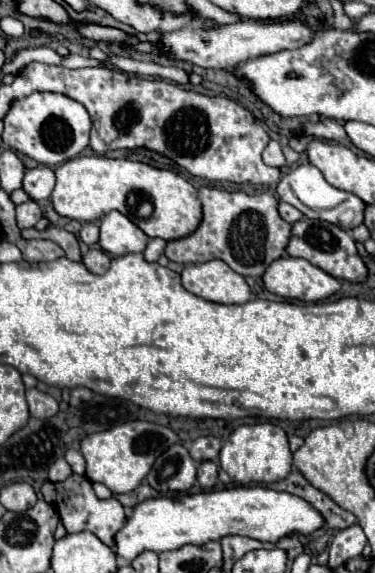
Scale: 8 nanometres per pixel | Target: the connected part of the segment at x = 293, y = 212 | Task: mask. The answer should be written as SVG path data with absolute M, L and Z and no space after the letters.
M280 202L278 212L280 212L280 216L282 216L286 222L290 222L290 224L294 224L294 222L298 222L298 220L304 218L304 214L302 214L300 210L296 210L294 206L290 206L290 204L286 204L286 202Z

